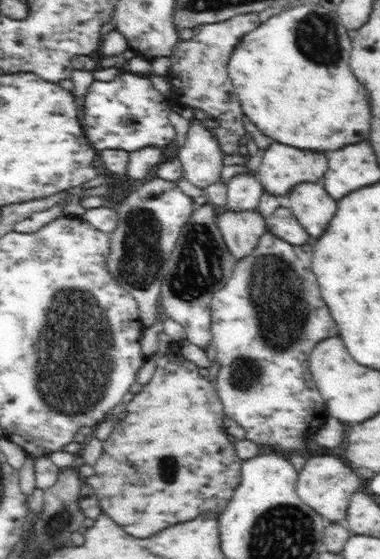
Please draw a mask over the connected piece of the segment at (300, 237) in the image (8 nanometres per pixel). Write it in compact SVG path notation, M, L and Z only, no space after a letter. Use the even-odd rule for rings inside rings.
M280 206L270 215L265 217L267 231L288 243L303 245L308 240L309 234L287 206Z

